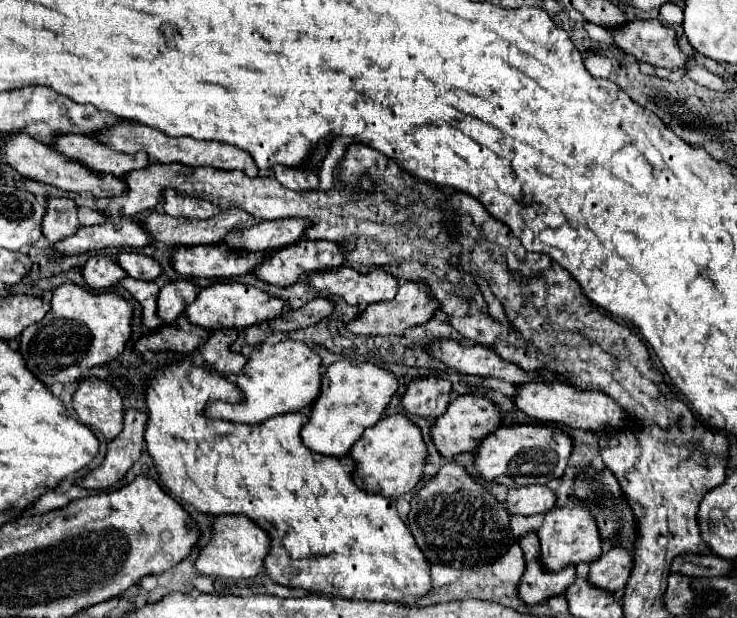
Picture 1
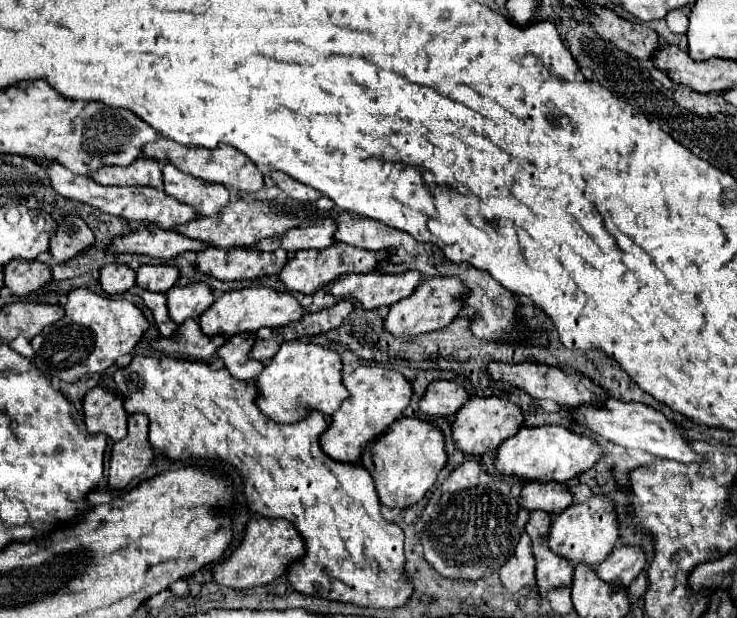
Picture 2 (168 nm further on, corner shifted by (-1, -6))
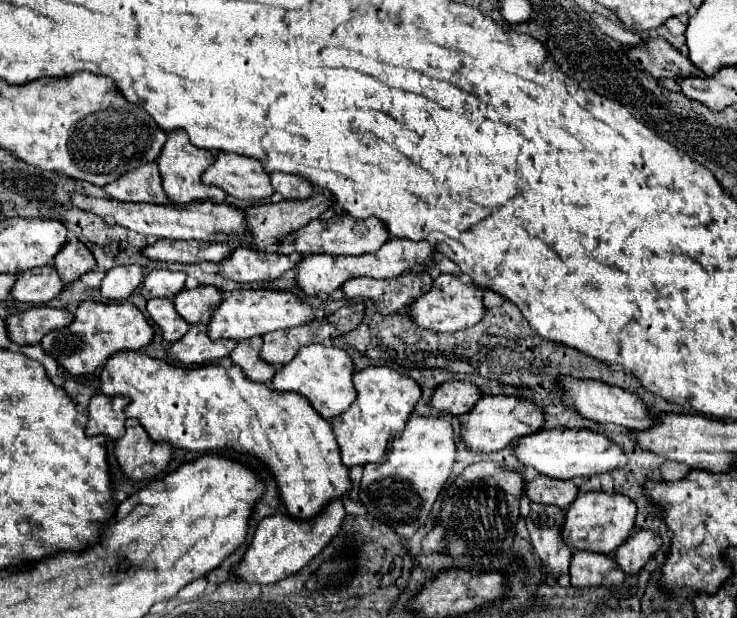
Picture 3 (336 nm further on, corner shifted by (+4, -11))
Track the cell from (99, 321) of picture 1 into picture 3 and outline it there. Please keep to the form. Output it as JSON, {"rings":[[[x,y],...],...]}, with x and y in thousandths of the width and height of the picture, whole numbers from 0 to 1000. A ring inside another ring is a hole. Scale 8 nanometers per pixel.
{"rings":[[[111,487],[100,503],[100,519],[87,532],[68,536],[60,542],[54,558],[62,571],[68,571],[79,587],[90,578],[90,600],[95,607],[119,607],[128,604],[136,591],[141,591],[149,574],[160,568],[190,568],[206,552],[209,532],[198,519],[198,513],[179,490],[130,490]]]}

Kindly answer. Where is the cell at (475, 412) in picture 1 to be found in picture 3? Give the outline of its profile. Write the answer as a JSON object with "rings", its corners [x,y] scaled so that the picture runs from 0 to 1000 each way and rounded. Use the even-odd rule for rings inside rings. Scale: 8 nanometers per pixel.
{"rings":[[[657,639],[643,655],[643,662],[630,675],[624,707],[627,707],[630,720],[632,720],[632,727],[640,730],[643,736],[649,736],[649,733],[670,733],[670,730],[678,730],[687,720],[692,720],[697,710],[730,697],[735,691],[735,684],[738,684],[738,672],[735,672],[733,659],[727,659],[716,646]]]}

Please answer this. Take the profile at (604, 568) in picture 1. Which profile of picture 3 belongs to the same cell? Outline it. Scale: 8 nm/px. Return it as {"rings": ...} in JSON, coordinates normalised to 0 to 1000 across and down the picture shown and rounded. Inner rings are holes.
{"rings":[[[860,859],[833,895],[833,905],[839,908],[841,921],[849,930],[866,927],[877,908],[893,892],[896,869],[887,859]]]}

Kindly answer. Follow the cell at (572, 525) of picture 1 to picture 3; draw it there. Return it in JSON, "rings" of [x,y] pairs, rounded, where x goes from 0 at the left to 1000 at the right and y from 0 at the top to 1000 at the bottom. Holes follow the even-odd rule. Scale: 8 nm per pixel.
{"rings":[[[817,794],[790,798],[768,824],[768,840],[763,850],[763,872],[779,892],[792,888],[792,892],[803,892],[803,895],[830,898],[860,856],[860,837],[863,837],[863,817],[849,801],[839,801],[839,798],[825,801]]]}

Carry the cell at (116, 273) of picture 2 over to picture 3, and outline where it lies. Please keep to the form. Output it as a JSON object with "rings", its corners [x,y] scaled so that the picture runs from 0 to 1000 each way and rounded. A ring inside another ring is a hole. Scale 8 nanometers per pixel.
{"rings":[[[166,429],[155,432],[138,451],[136,474],[144,484],[171,484],[195,451],[195,435],[190,429]]]}

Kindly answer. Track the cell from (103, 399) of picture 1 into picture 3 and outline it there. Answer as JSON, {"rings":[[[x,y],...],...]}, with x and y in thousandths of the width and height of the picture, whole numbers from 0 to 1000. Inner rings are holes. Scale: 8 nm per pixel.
{"rings":[[[130,636],[119,655],[117,704],[144,704],[152,710],[163,710],[168,704],[171,655],[171,642],[147,642],[141,636]]]}

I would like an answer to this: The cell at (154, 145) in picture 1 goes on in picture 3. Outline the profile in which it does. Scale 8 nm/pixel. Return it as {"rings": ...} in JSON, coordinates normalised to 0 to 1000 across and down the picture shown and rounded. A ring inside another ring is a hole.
{"rings":[[[299,244],[290,264],[277,277],[274,296],[299,303],[320,322],[361,322],[369,319],[366,283],[358,270],[339,254]]]}

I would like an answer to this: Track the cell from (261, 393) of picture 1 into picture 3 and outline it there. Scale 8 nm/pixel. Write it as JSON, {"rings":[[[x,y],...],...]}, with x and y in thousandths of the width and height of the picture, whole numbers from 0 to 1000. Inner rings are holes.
{"rings":[[[412,558],[404,565],[404,571],[393,587],[383,591],[383,597],[374,600],[374,607],[366,617],[366,626],[377,633],[396,633],[412,639],[440,678],[450,678],[467,668],[475,659],[475,652],[483,646],[478,604],[480,591],[467,565],[450,558]]]}

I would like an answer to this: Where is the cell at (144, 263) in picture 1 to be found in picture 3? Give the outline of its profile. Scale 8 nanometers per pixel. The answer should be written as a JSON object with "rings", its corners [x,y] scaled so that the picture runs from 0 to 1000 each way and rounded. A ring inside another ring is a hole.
{"rings":[[[228,435],[204,439],[195,448],[190,474],[195,484],[209,484],[209,481],[233,484],[239,474],[250,468],[250,451],[252,451],[252,442],[247,439],[228,439]]]}

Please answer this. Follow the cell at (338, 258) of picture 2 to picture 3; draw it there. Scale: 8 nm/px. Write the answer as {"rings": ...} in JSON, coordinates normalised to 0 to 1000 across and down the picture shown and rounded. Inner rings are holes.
{"rings":[[[526,387],[516,406],[510,409],[494,409],[486,416],[472,416],[472,413],[415,413],[402,432],[402,458],[404,468],[415,481],[445,481],[450,471],[456,471],[467,455],[480,451],[480,448],[507,448],[507,451],[529,451],[529,448],[543,448],[548,439],[564,435],[575,429],[589,409],[589,400],[581,400],[578,390],[554,390],[554,387]]]}

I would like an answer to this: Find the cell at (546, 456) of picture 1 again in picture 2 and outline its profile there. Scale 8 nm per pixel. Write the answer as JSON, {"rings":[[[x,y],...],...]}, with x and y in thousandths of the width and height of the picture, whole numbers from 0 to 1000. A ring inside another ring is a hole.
{"rings":[[[710,689],[699,706],[688,709],[677,722],[674,735],[674,764],[682,770],[701,770],[707,777],[729,777],[729,780],[772,780],[775,773],[802,761],[813,744],[818,741],[815,722],[796,706],[780,702],[764,689],[731,689],[731,693],[715,693]]]}

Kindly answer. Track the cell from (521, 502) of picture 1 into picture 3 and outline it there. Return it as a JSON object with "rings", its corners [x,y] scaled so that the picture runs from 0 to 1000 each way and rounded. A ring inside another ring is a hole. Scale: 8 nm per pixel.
{"rings":[[[727,769],[719,782],[714,782],[714,804],[722,814],[768,824],[784,804],[784,785],[779,778],[754,778],[738,769]]]}

